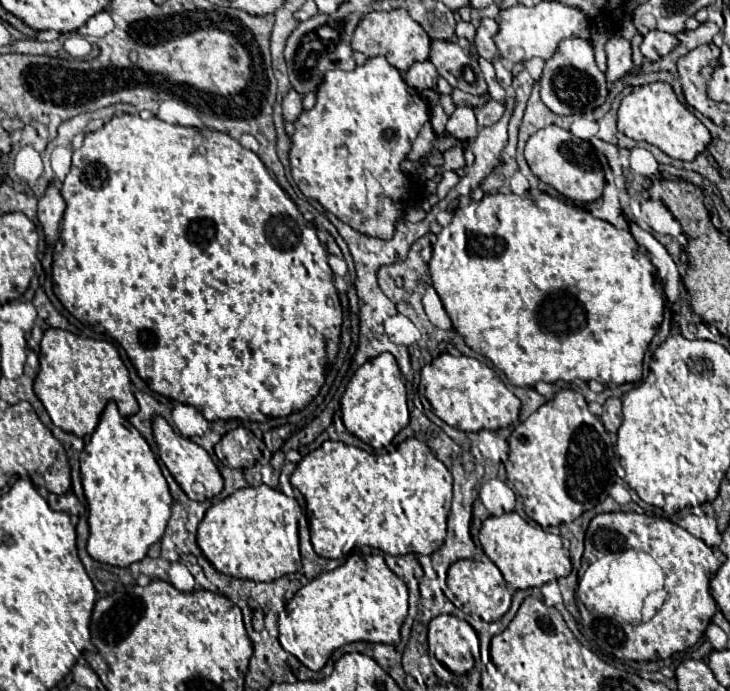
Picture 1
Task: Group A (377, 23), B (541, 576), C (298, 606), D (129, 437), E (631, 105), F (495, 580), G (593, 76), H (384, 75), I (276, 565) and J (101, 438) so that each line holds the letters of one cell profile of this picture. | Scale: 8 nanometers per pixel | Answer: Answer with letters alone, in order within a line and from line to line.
A
B
C
D J
E
F
G
H
I

